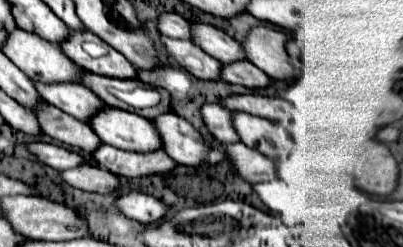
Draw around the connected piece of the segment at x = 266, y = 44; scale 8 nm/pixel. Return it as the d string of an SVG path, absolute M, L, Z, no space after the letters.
M253 26L245 40L241 42L241 48L251 64L261 68L267 76L287 80L295 78L299 72L297 58L289 56L285 50L285 44L293 40L291 32L273 30L265 26Z

